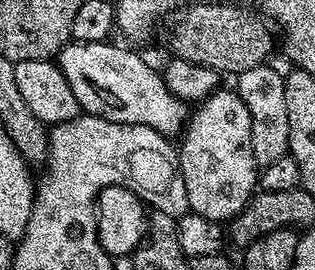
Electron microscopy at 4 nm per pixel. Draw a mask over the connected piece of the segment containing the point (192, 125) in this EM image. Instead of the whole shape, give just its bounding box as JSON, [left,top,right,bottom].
[179,87,259,221]

